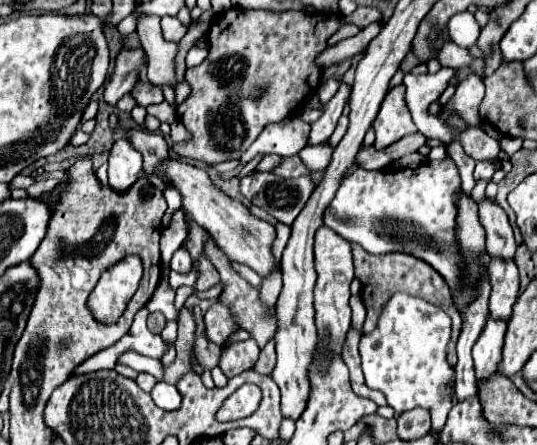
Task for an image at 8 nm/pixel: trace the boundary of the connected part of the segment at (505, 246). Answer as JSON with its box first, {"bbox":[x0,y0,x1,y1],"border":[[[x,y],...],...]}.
{"bbox":[478,198,516,258],"border":[[[490,198],[478,202],[480,222],[486,230],[486,250],[490,256],[514,258],[516,242],[506,212]]]}

